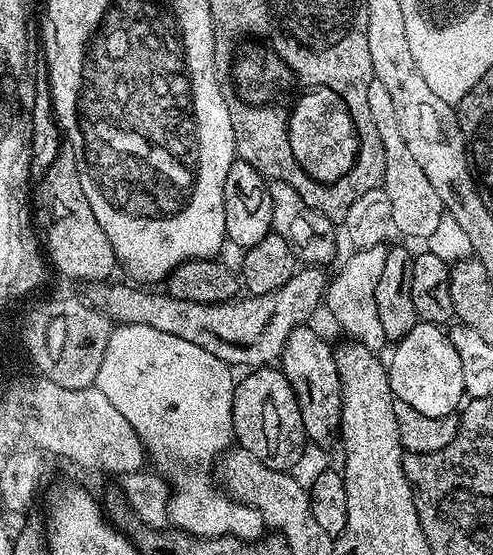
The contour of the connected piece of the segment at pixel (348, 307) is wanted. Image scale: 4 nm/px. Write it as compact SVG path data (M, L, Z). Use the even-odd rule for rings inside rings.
M385 245L354 250L351 258L339 268L338 275L329 279L324 299L325 309L330 309L339 328L346 333L345 337L351 342L364 344L375 352L381 351L381 346L388 342L384 336L384 324L380 324L380 316L376 316L376 283L384 273L386 252Z

